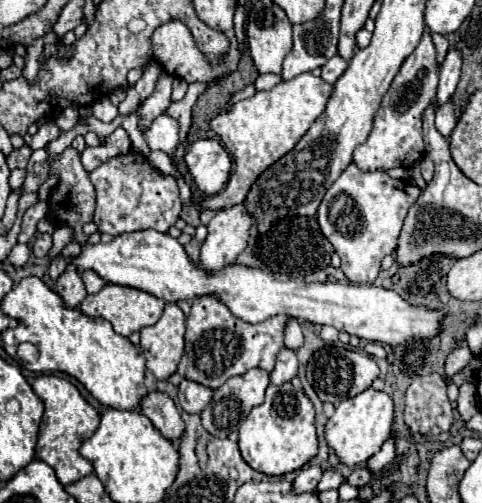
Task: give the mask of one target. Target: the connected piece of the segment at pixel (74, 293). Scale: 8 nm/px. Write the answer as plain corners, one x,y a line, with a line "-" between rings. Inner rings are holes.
68,264
66,272
56,280
54,290
60,294
66,308
78,308
78,304
86,298
86,290
80,274

